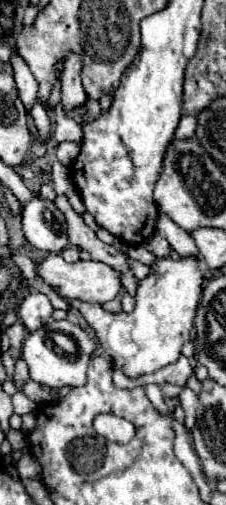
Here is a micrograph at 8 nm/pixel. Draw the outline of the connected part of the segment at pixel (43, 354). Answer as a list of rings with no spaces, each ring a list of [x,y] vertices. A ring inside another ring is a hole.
[[[51,320],[51,322],[49,322],[47,326],[43,326],[41,330],[29,334],[29,338],[23,342],[23,352],[21,352],[21,356],[23,356],[23,360],[25,360],[27,366],[29,366],[29,376],[31,376],[31,380],[39,382],[41,386],[49,386],[49,388],[69,386],[69,388],[75,388],[75,386],[83,386],[83,384],[87,382],[87,364],[89,364],[89,358],[93,356],[95,348],[97,348],[97,346],[95,346],[95,340],[93,340],[79,324],[71,324],[69,320],[61,320],[61,322]],[[53,330],[61,330],[61,332],[65,332],[65,334],[69,334],[69,336],[77,342],[79,354],[77,354],[75,360],[69,358],[69,356],[61,356],[61,354],[55,352],[53,342],[51,342],[51,338],[49,338],[49,332],[53,332]]]

